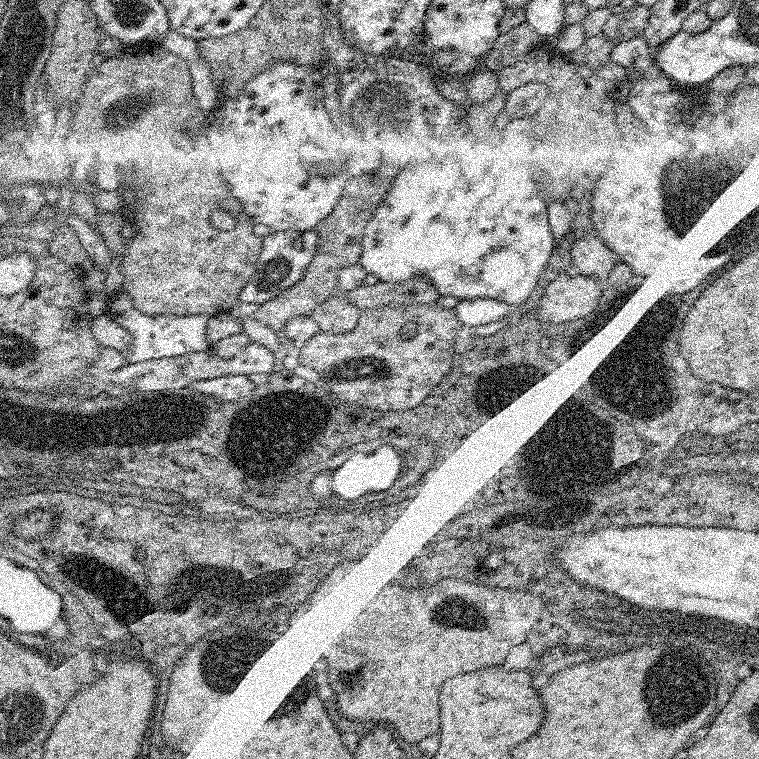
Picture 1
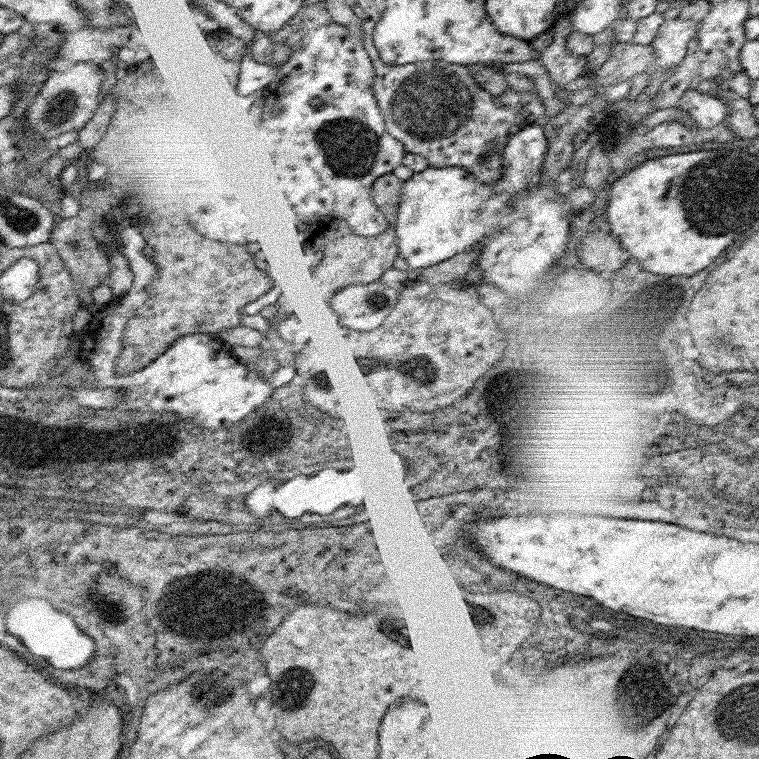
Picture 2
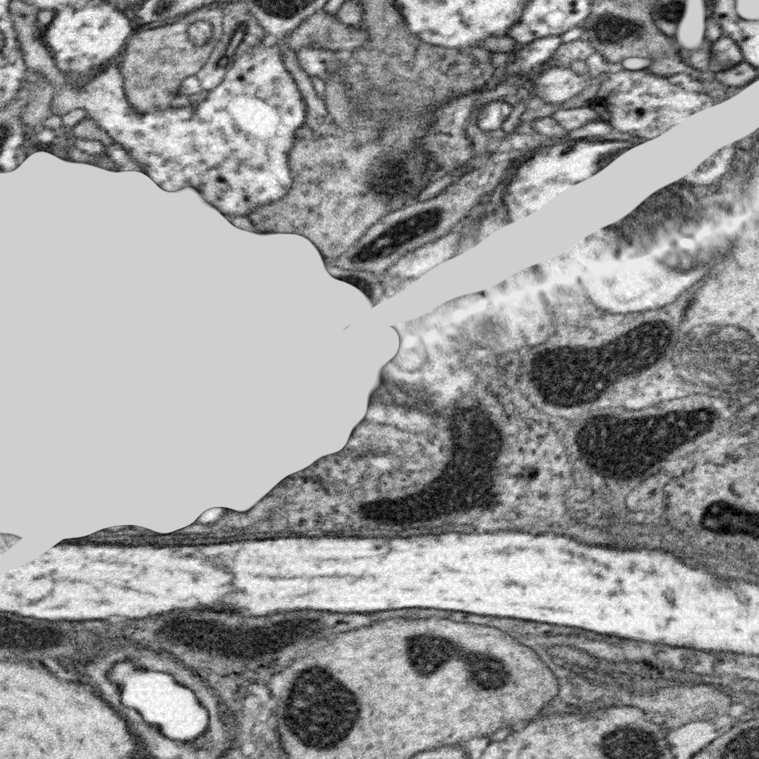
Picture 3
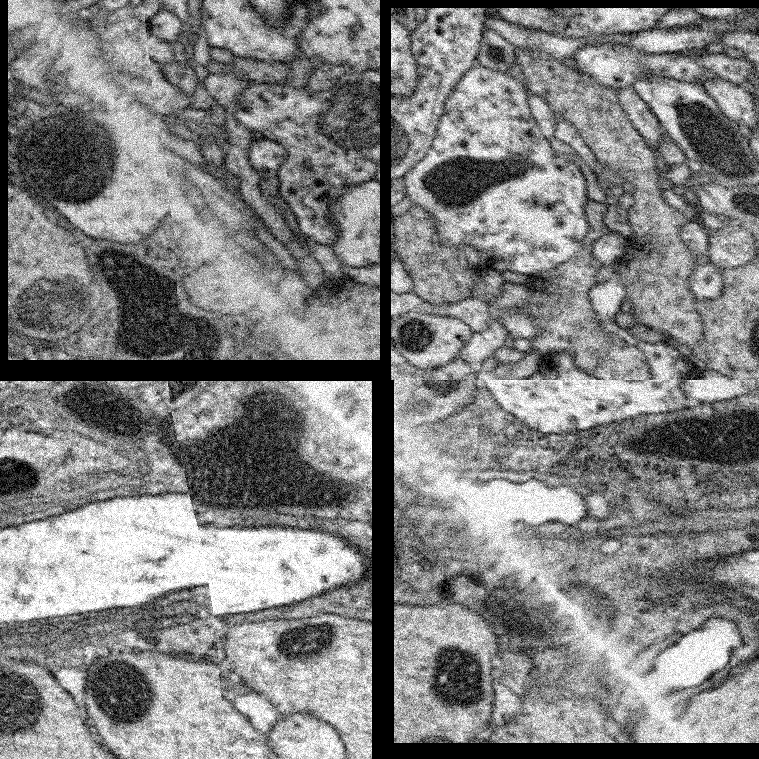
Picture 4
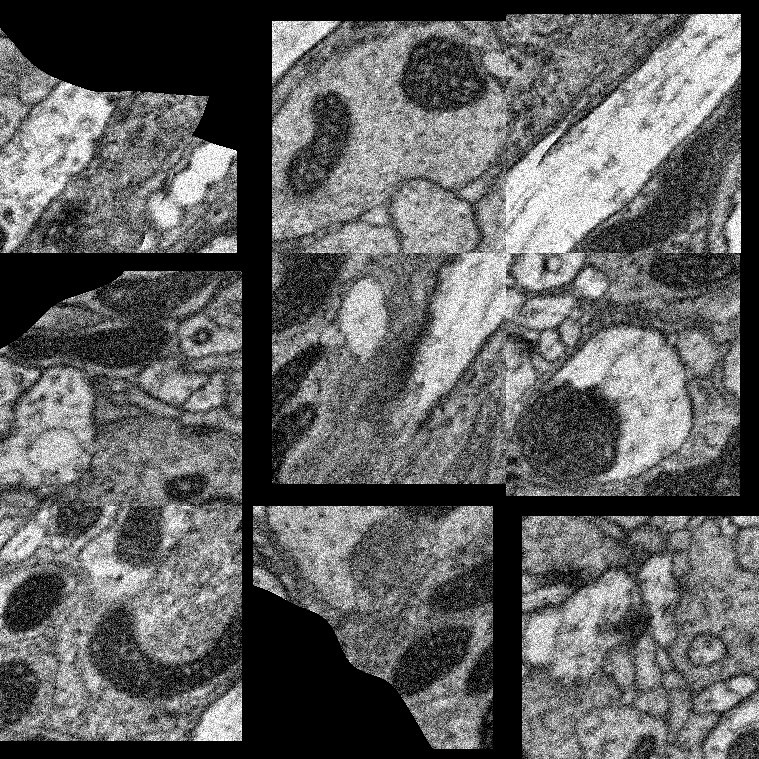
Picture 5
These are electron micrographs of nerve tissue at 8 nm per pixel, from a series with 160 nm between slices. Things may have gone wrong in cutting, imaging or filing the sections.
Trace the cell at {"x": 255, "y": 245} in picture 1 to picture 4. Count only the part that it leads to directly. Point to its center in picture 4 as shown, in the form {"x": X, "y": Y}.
{"x": 558, "y": 302}

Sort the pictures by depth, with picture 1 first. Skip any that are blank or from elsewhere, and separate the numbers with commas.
1, 2, 4, 3, 5

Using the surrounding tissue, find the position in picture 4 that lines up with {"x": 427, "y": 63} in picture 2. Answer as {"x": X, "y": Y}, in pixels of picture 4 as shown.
{"x": 363, "y": 74}

